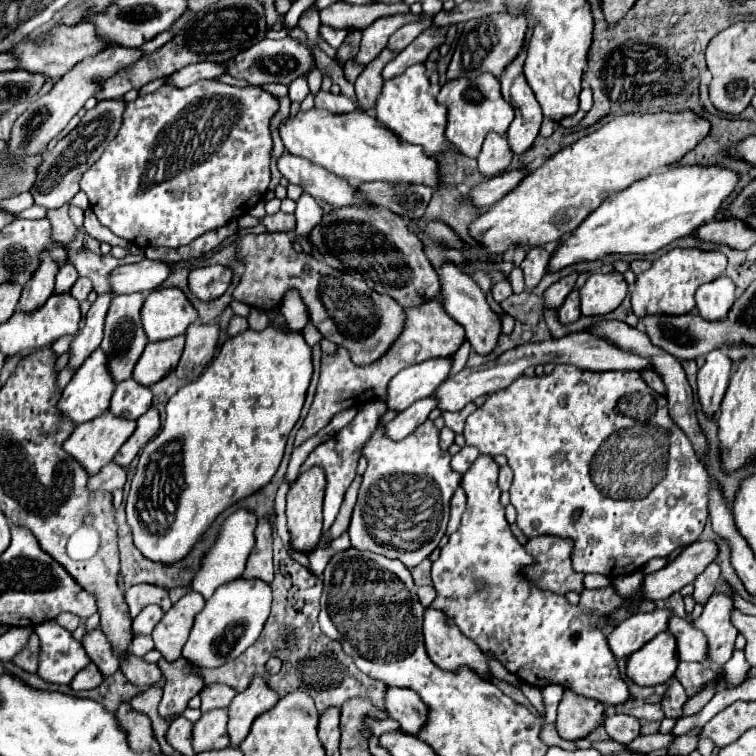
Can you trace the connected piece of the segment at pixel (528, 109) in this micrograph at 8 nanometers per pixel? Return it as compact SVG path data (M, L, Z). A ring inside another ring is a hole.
M526 50L518 56L518 60L514 60L504 70L500 78L502 94L516 112L514 122L506 132L508 146L514 154L524 154L526 150L532 148L542 124L540 104L534 100L534 92L530 92L530 86L526 84L526 78L522 72L524 58L526 58Z

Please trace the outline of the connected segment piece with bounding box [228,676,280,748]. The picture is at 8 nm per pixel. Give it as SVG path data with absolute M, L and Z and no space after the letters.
M256 676L248 690L240 692L232 704L228 706L228 736L230 736L230 746L240 746L240 742L248 736L252 722L266 710L274 708L278 702L278 694L272 692L266 682Z

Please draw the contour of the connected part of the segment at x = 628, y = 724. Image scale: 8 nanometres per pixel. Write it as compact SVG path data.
M610 714L604 720L604 728L608 736L620 744L630 744L630 740L640 736L640 722L628 714Z

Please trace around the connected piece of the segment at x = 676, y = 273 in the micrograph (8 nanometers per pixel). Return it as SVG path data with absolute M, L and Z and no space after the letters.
M674 248L666 254L662 254L658 260L652 262L652 266L636 276L634 288L632 288L632 310L638 318L646 314L686 314L690 312L694 302L694 292L700 284L710 282L724 274L726 268L726 256L718 250L704 252L700 248Z

